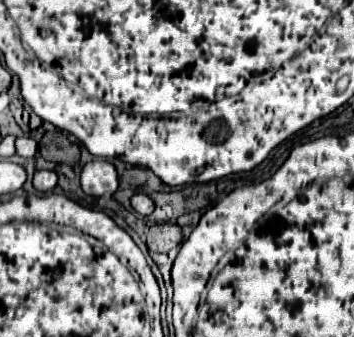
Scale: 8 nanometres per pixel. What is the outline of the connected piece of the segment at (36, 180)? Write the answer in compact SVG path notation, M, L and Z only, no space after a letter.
M37 171L33 177L33 187L41 193L55 189L55 185L57 185L57 173L55 171Z

